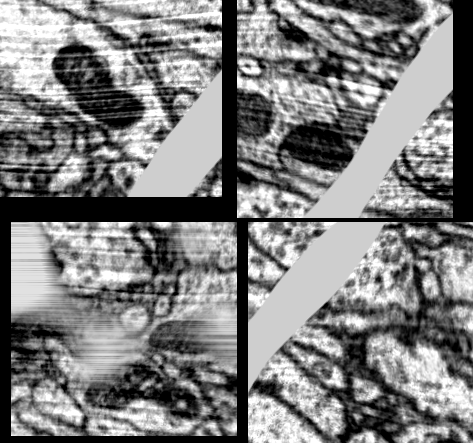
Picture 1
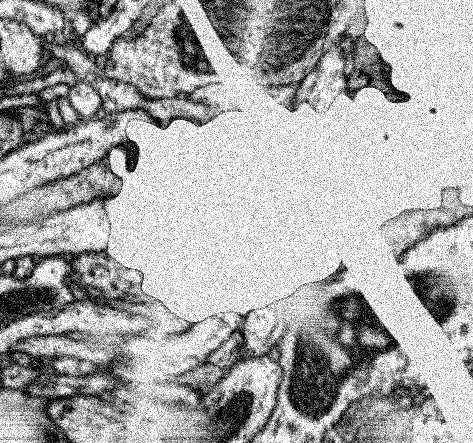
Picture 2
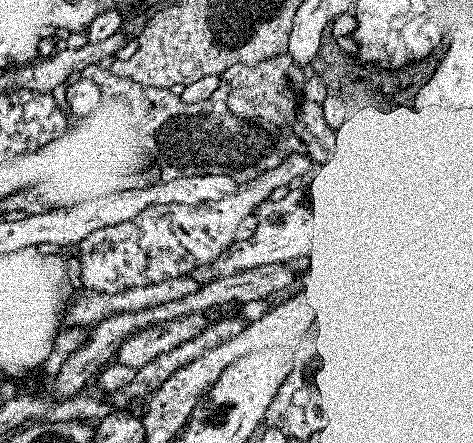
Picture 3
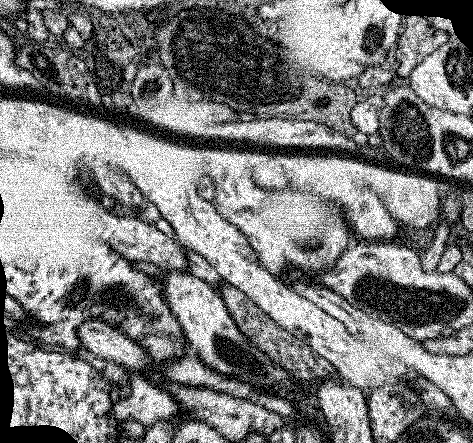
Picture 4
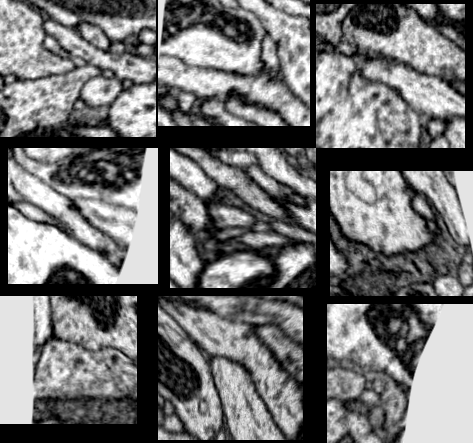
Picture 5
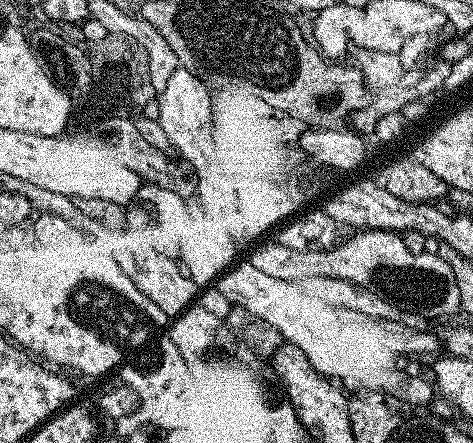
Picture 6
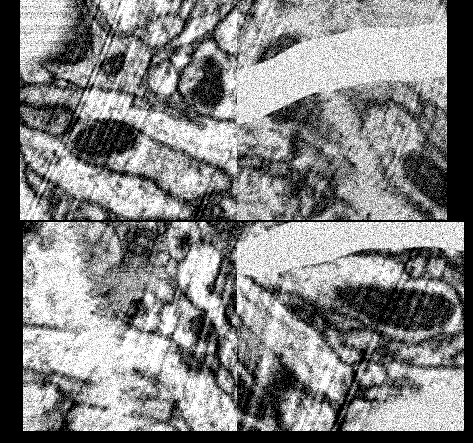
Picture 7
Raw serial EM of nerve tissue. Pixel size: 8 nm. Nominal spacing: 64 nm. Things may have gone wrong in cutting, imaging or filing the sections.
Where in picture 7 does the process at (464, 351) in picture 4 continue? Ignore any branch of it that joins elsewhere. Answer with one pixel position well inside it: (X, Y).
(431, 354)

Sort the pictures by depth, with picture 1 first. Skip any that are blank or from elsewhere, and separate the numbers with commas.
1, 5, 3, 2, 6, 7, 4

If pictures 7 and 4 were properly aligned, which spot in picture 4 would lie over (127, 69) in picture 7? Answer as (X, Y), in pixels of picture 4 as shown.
(335, 107)

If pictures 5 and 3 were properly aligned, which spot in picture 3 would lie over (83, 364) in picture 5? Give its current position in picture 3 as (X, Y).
(258, 81)

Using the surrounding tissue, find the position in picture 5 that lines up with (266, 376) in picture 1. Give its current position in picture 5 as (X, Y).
(247, 366)

